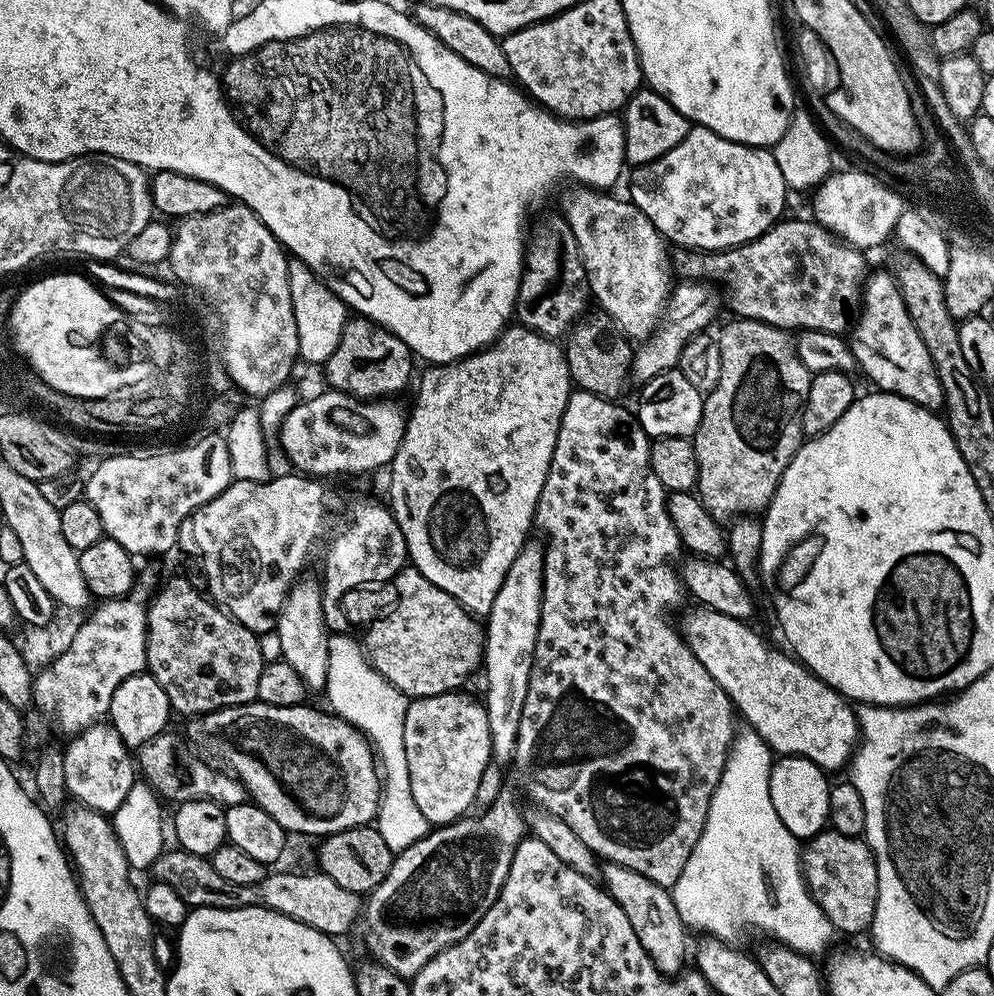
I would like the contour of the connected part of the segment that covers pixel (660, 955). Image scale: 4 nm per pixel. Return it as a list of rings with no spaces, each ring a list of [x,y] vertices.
[[[605,863],[602,868],[602,887],[622,906],[622,914],[630,918],[630,926],[634,926],[634,934],[638,934],[638,942],[642,942],[642,950],[650,954],[654,966],[665,974],[676,974],[685,967],[684,955],[689,955],[689,929],[685,928],[682,918],[672,901],[669,889],[658,886],[658,882],[650,882],[642,874],[630,870],[626,866]]]

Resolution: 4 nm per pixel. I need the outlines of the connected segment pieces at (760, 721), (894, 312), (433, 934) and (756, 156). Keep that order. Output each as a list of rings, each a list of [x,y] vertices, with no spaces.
[[[703,606],[693,607],[693,612],[688,612],[684,616],[684,621],[679,621],[678,627],[684,641],[690,646],[690,650],[694,654],[694,658],[698,658],[698,662],[702,662],[702,666],[706,666],[706,674],[710,674],[710,678],[714,678],[714,682],[718,682],[718,686],[722,686],[722,690],[729,698],[732,699],[735,711],[739,713],[749,729],[754,731],[764,739],[764,743],[772,749],[773,753],[780,756],[805,756],[810,762],[814,762],[819,768],[823,768],[825,773],[833,774],[840,767],[847,765],[851,761],[860,740],[860,721],[858,719],[858,712],[855,707],[836,689],[831,688],[825,680],[820,679],[819,676],[809,672],[799,660],[793,658],[787,651],[779,652],[776,648],[771,648],[758,633],[751,627],[751,623],[739,620],[738,618],[730,618],[730,614],[718,614],[718,610],[713,608],[705,608]]]
[[[873,271],[865,279],[864,290],[860,302],[860,311],[850,329],[850,347],[856,367],[865,372],[873,380],[875,387],[882,392],[893,392],[918,406],[927,408],[930,412],[939,413],[944,407],[944,391],[942,382],[938,382],[938,374],[934,370],[934,362],[930,362],[930,350],[926,350],[926,342],[918,334],[910,314],[906,310],[906,302],[902,302],[900,287],[896,284],[891,271]]]
[[[501,792],[489,808],[476,814],[480,816],[468,814],[452,824],[433,827],[427,836],[414,842],[406,850],[395,853],[386,878],[382,878],[382,882],[367,897],[362,908],[364,940],[372,951],[371,959],[375,963],[384,964],[399,976],[414,977],[439,952],[466,938],[466,934],[470,934],[470,930],[478,926],[486,910],[494,906],[506,882],[514,850],[526,836],[525,813],[520,813],[510,792]]]
[[[699,126],[689,127],[686,138],[682,138],[674,150],[666,150],[662,158],[635,165],[631,171],[627,195],[632,203],[646,214],[646,218],[650,218],[669,245],[680,244],[676,246],[684,250],[723,252],[725,248],[736,248],[758,239],[785,215],[784,199],[790,196],[782,170],[778,170],[778,162],[774,162],[771,150],[739,144],[730,138],[722,138],[722,134],[714,130]]]

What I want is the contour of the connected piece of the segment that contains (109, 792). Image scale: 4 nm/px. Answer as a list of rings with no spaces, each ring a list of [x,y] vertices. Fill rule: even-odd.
[[[108,722],[91,724],[86,730],[77,732],[67,743],[63,749],[69,797],[77,805],[92,808],[95,812],[116,812],[118,806],[122,806],[122,798],[130,794],[130,786],[138,783],[138,768],[128,745],[122,742]]]

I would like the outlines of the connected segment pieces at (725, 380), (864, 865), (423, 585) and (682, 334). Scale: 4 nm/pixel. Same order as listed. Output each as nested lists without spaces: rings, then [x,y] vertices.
[[[732,318],[718,332],[718,339],[722,350],[722,374],[718,386],[704,396],[702,418],[691,441],[698,458],[695,491],[700,503],[712,515],[713,521],[732,522],[737,517],[763,513],[774,498],[786,466],[790,466],[802,443],[802,410],[813,373],[796,353],[795,339],[783,328],[757,320]]]
[[[825,830],[813,836],[802,848],[802,871],[808,891],[812,893],[837,933],[867,933],[871,929],[878,902],[878,866],[876,856],[860,836],[847,836],[833,830]]]
[[[405,566],[394,581],[398,590],[398,602],[382,618],[367,625],[368,632],[362,639],[362,647],[369,664],[409,698],[437,696],[443,692],[455,692],[460,683],[481,667],[484,658],[484,629],[481,621],[465,610],[446,590],[438,590],[418,569]]]
[[[689,280],[680,282],[673,287],[671,296],[668,297],[663,315],[656,323],[647,337],[642,340],[635,349],[632,357],[632,375],[633,381],[647,382],[654,379],[658,374],[669,372],[671,368],[677,367],[680,363],[682,346],[688,344],[691,336],[699,336],[712,324],[712,319],[720,312],[722,308],[722,292],[715,283],[702,280]]]

